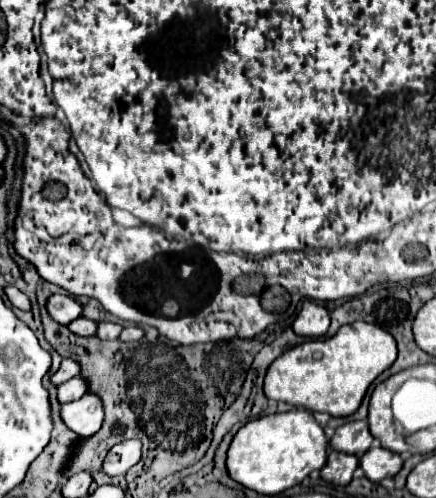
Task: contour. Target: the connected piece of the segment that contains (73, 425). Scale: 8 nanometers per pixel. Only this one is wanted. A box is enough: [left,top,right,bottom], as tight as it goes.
[61,394,103,436]

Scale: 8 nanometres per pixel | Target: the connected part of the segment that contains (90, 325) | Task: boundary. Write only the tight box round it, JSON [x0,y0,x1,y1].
[67,316,97,336]

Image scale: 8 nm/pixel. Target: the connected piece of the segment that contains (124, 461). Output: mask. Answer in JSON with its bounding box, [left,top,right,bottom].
[103,440,141,476]

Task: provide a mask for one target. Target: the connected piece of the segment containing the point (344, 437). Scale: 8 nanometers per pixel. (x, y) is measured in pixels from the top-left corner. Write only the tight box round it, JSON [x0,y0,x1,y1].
[329,420,373,456]

